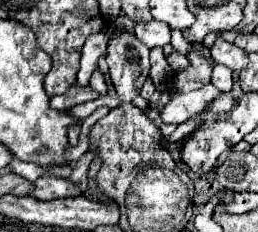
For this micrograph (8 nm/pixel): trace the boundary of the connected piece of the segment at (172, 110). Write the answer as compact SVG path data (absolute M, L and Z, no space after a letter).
M208 84L206 88L202 90L196 90L196 92L190 92L190 94L176 94L174 100L170 100L164 110L162 110L162 120L164 122L170 122L170 124L180 124L184 120L188 120L190 116L202 112L202 108L206 108L212 98L216 100L218 96L222 96L224 92L218 90L216 86Z

